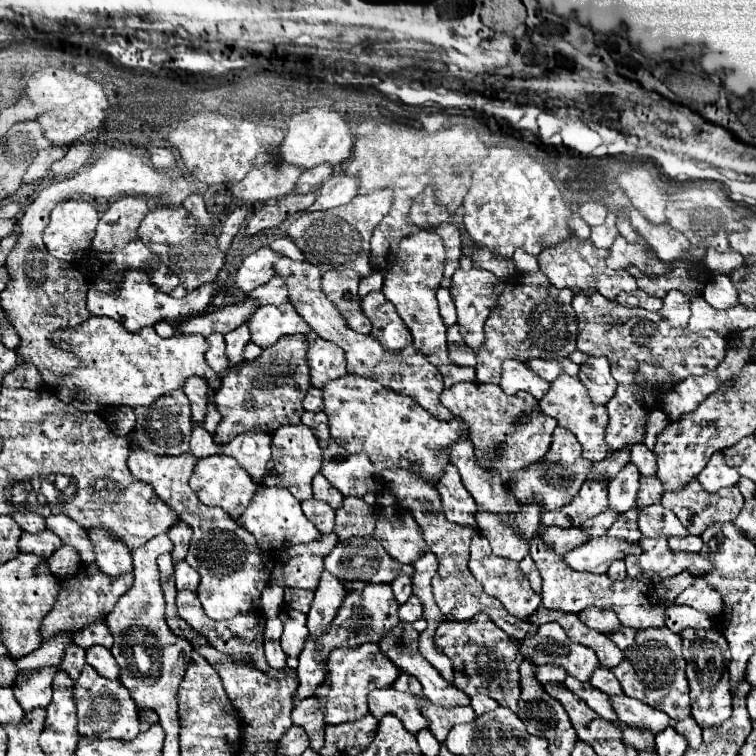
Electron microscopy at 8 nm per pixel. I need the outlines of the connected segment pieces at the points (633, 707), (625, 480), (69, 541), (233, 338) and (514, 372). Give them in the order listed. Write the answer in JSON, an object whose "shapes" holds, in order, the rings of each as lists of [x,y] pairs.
{"shapes":[[[[626,695],[612,697],[612,705],[614,705],[620,721],[630,727],[650,731],[652,735],[656,735],[668,727],[670,717],[666,713],[660,713],[658,709],[652,709],[632,697],[626,697]]],[[[628,463],[612,481],[608,487],[608,501],[610,509],[616,509],[618,513],[624,513],[628,509],[636,507],[636,493],[638,493],[638,467],[634,463]]],[[[50,515],[46,519],[46,529],[50,529],[54,535],[58,535],[64,541],[64,545],[72,545],[80,553],[80,559],[84,565],[94,561],[94,549],[92,549],[92,543],[88,541],[86,529],[76,525],[70,517]]],[[[244,323],[244,325],[240,325],[238,329],[226,333],[224,339],[226,339],[226,355],[228,355],[228,359],[230,359],[230,367],[244,363],[242,351],[244,351],[246,343],[250,341],[250,329],[248,329],[248,325]]],[[[504,361],[502,365],[502,381],[500,381],[500,387],[504,393],[508,395],[514,395],[518,391],[526,391],[530,395],[534,395],[536,399],[540,399],[550,383],[536,377],[524,363],[520,361]]]]}

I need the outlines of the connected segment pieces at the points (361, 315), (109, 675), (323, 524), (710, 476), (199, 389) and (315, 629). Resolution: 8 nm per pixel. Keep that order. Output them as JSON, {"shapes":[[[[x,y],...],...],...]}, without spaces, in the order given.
{"shapes":[[[[352,269],[328,271],[322,277],[324,293],[334,301],[338,311],[344,315],[344,319],[348,321],[348,327],[358,333],[370,335],[372,323],[360,307],[358,283],[360,283],[360,275]]],[[[100,645],[86,649],[86,663],[92,665],[102,677],[106,679],[118,679],[120,675],[120,667],[116,665],[116,659],[112,657],[112,653]]],[[[308,499],[302,503],[304,515],[320,533],[330,533],[334,529],[334,509],[318,499]]],[[[714,453],[710,457],[708,465],[698,475],[698,481],[700,481],[702,489],[708,491],[708,493],[716,493],[722,487],[736,485],[738,479],[740,479],[740,475],[736,473],[736,469],[724,465],[724,455],[722,453]]],[[[190,377],[184,385],[184,393],[192,407],[192,421],[196,425],[202,425],[202,421],[206,417],[206,407],[210,403],[210,389],[208,389],[206,381],[200,377]]],[[[324,571],[320,585],[316,589],[316,597],[308,611],[308,629],[310,629],[310,637],[316,641],[316,645],[318,645],[320,637],[324,635],[324,629],[328,629],[332,625],[332,619],[336,617],[344,597],[346,597],[344,585],[332,573]]]]}

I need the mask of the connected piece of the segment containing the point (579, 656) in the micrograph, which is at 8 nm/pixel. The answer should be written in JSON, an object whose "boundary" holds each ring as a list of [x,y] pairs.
{"boundary":[[[546,623],[546,625],[540,625],[538,633],[526,641],[520,643],[520,651],[524,655],[524,659],[532,659],[536,665],[560,665],[564,669],[568,669],[568,673],[580,681],[588,681],[590,675],[594,673],[594,669],[600,667],[600,661],[598,661],[598,655],[596,651],[592,651],[590,647],[586,645],[580,645],[580,643],[572,643],[564,629],[558,625],[558,623]]]}

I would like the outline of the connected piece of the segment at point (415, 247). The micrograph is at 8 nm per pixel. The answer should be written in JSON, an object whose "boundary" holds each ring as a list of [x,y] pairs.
{"boundary":[[[418,231],[400,241],[400,251],[396,255],[396,261],[392,269],[384,275],[384,289],[382,293],[388,297],[388,301],[394,303],[398,309],[400,319],[406,323],[414,337],[414,347],[424,351],[424,355],[432,361],[432,365],[442,373],[444,385],[452,387],[460,381],[476,381],[474,367],[460,367],[454,365],[448,359],[448,347],[446,347],[446,325],[442,323],[442,317],[438,313],[438,301],[436,301],[436,289],[442,281],[442,269],[444,269],[444,243],[434,231]]]}

